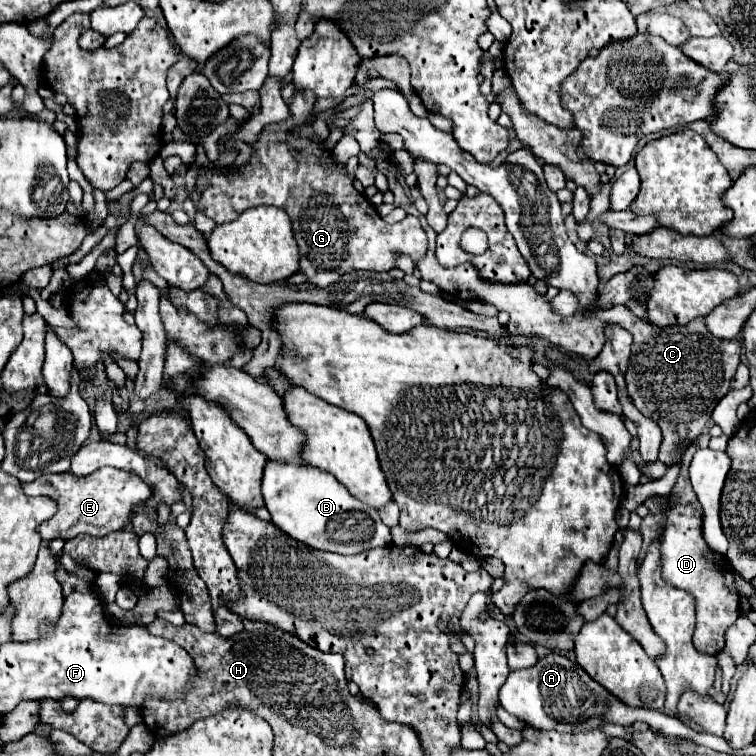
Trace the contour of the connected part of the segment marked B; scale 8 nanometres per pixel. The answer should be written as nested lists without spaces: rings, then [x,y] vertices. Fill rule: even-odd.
[[[266,462],[262,494],[274,526],[310,548],[336,554],[360,554],[376,546],[392,544],[390,528],[380,520],[378,510],[354,498],[332,474],[320,468]]]

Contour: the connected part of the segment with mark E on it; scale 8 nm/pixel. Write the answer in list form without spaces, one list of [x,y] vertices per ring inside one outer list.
[[[108,466],[82,478],[70,472],[42,474],[34,482],[24,484],[22,488],[28,496],[48,496],[58,504],[58,512],[50,520],[38,526],[38,532],[44,542],[50,542],[54,538],[70,540],[78,534],[104,536],[122,530],[132,520],[134,508],[138,504],[144,504],[152,496],[150,486],[142,478],[138,478],[138,474],[118,468],[108,468]]]

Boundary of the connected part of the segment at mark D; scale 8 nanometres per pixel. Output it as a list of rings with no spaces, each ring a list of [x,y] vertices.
[[[672,506],[666,518],[664,532],[660,536],[660,570],[664,582],[668,582],[674,588],[686,590],[696,600],[696,630],[694,630],[694,646],[698,652],[704,654],[718,654],[724,648],[724,632],[728,626],[734,624],[734,620],[740,616],[740,596],[734,588],[734,568],[726,560],[726,556],[718,556],[712,550],[708,550],[704,538],[702,538],[702,512],[688,506]]]

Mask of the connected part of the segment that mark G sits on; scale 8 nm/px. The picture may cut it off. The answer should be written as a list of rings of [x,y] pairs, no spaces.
[[[314,94],[294,96],[290,102],[290,118],[266,126],[260,132],[260,138],[252,144],[254,156],[240,168],[240,178],[226,184],[226,174],[214,174],[212,164],[202,166],[200,172],[210,178],[210,188],[200,196],[198,210],[216,224],[224,224],[236,220],[252,206],[280,206],[294,226],[294,238],[300,248],[300,272],[306,276],[306,282],[318,288],[338,282],[342,274],[354,268],[390,272],[402,256],[410,256],[414,264],[420,262],[426,254],[428,238],[416,216],[386,224],[368,198],[354,190],[352,176],[344,174],[344,166],[322,148],[322,138],[292,138],[288,134],[310,118],[314,102]]]

